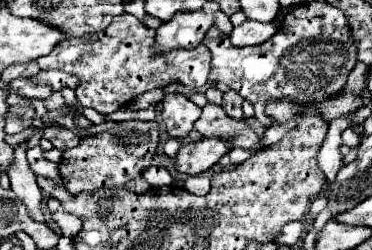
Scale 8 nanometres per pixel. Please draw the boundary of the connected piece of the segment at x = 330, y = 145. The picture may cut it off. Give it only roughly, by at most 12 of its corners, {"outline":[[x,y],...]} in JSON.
{"outline":[[349,118],[330,121],[318,155],[328,185],[340,169],[342,139]]}

